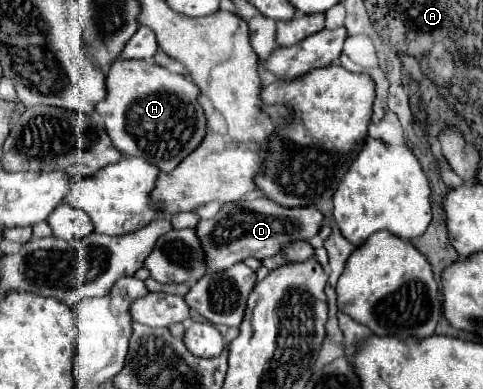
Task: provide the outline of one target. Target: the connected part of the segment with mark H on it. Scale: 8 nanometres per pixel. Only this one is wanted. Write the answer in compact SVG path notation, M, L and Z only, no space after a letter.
M116 60L106 74L106 100L96 104L110 140L124 156L142 158L158 170L174 170L206 136L206 118L198 106L198 86L148 60Z

